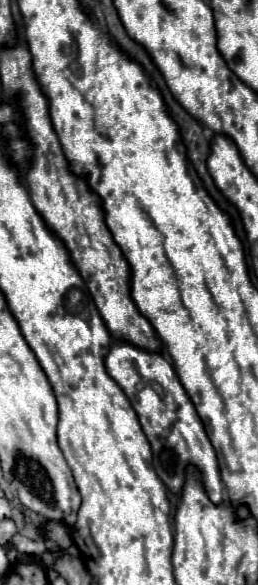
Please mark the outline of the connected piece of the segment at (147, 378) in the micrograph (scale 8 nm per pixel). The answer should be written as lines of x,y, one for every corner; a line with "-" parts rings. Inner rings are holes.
113,339
111,349
105,357
107,373
117,381
117,385
125,391
133,409
137,411
139,423
149,439
153,453
153,467
161,481
173,491
179,493
185,483
185,467
195,465
203,473
203,485
213,503
223,501
223,481
219,475
219,463
215,449
205,433
203,421
197,415
195,405
191,403
187,391
183,389
173,363
165,359
161,353
143,351
133,343

